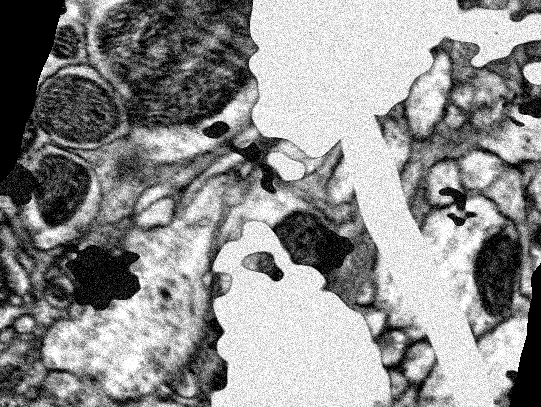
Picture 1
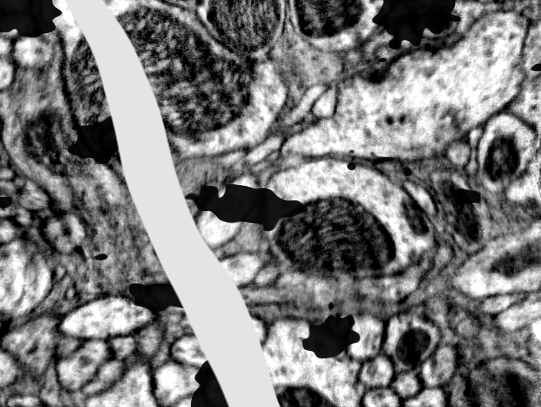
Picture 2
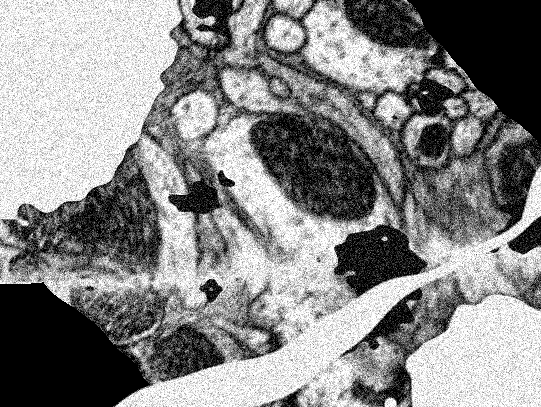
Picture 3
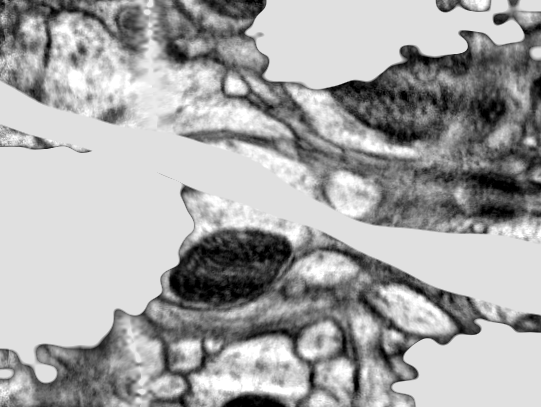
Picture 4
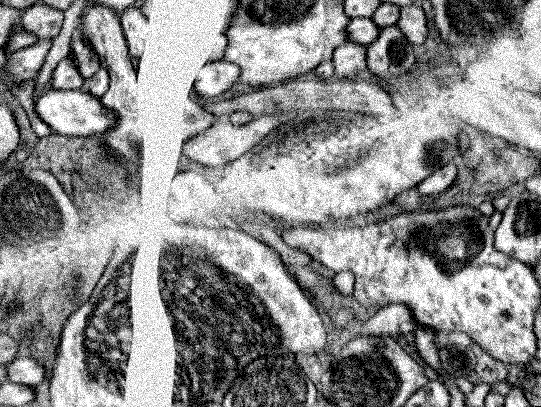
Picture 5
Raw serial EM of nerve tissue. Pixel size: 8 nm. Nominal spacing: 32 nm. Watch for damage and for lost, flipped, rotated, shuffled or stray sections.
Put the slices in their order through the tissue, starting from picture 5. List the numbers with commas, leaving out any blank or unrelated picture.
5, 3, 4, 2, 1

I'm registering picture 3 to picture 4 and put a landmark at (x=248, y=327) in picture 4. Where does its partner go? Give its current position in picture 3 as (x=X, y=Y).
(x=331, y=93)

